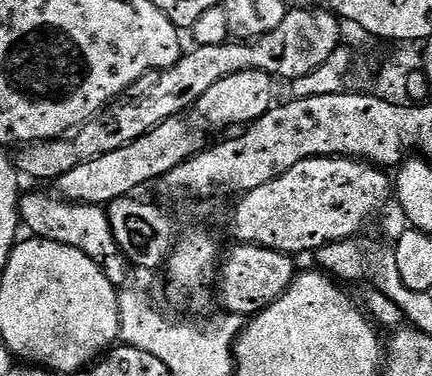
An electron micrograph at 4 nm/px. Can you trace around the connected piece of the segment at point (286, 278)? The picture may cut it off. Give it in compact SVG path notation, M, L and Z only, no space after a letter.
M233 243L228 253L223 253L218 264L218 304L225 313L251 318L271 306L292 285L298 275L298 267L287 252L270 250L257 244Z

